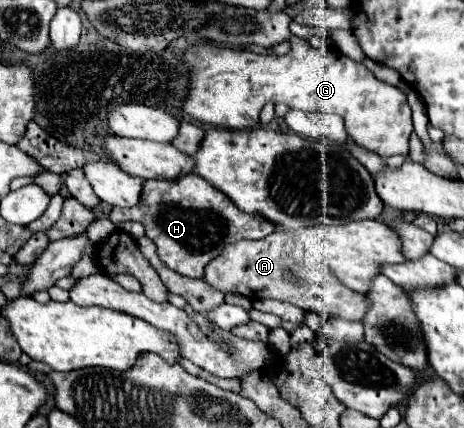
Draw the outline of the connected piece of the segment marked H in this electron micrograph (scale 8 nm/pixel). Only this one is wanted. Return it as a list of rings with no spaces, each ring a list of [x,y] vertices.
[[[192,173],[190,175],[180,175],[180,179],[176,179],[176,181],[164,181],[164,179],[148,179],[148,181],[144,181],[140,203],[136,207],[128,207],[128,209],[112,207],[110,221],[114,225],[118,225],[118,227],[122,223],[126,223],[126,221],[138,221],[138,223],[142,223],[144,229],[146,229],[146,237],[152,239],[154,245],[158,247],[160,259],[170,269],[178,271],[180,275],[198,277],[198,279],[202,277],[204,267],[214,257],[218,257],[220,251],[224,251],[226,245],[242,241],[242,239],[260,239],[260,237],[266,237],[266,235],[276,231],[276,227],[272,227],[270,221],[266,221],[260,215],[250,215],[250,213],[244,213],[244,211],[236,209],[236,205],[224,193],[220,193],[208,181],[204,181],[204,179],[200,179],[198,175],[192,175]]]

